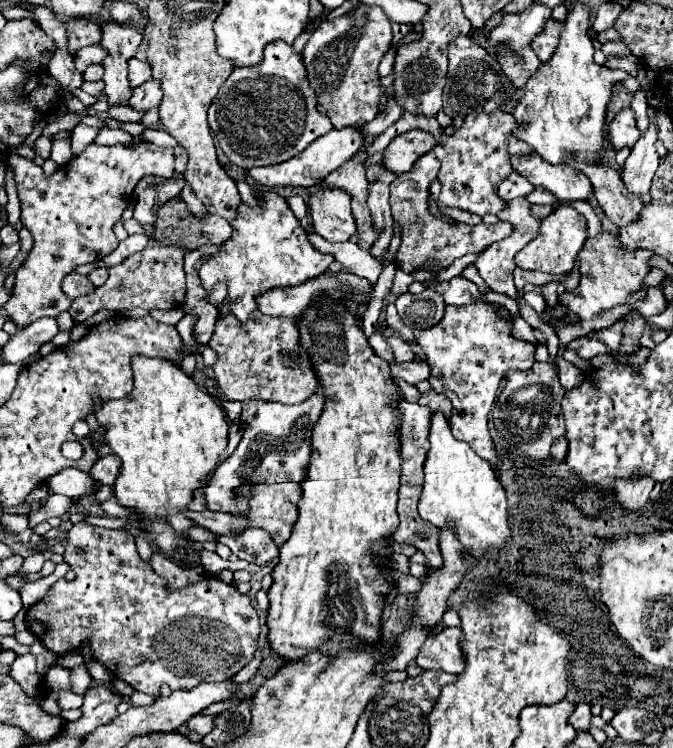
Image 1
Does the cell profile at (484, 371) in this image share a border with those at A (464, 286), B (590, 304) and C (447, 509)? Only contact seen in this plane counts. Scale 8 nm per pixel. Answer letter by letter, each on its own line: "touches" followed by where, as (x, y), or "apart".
A: touches (468, 303)
B: apart
C: touches (469, 445)

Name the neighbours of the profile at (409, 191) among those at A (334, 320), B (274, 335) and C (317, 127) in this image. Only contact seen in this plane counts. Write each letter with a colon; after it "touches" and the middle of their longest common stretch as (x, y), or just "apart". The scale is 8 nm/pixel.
A: apart
B: apart
C: apart

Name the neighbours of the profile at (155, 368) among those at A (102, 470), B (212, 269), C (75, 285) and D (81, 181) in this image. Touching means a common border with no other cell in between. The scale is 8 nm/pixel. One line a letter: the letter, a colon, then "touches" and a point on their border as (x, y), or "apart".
A: touches (120, 467)
B: apart
C: apart
D: apart

